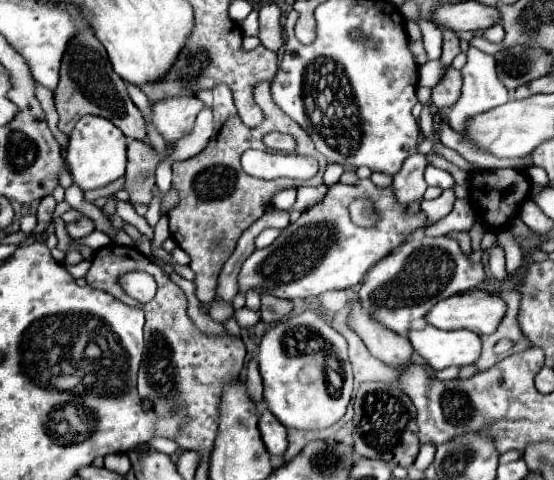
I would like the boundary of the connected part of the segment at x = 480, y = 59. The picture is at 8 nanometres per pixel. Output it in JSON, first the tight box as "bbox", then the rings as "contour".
{"bbox":[448,46,510,132],"contour":[[[472,46],[468,48],[466,56],[468,56],[468,62],[460,70],[462,72],[462,80],[464,80],[464,84],[462,84],[462,96],[458,98],[456,106],[450,108],[450,114],[448,114],[450,126],[456,132],[462,132],[464,130],[464,124],[466,124],[468,118],[472,118],[476,114],[482,114],[486,110],[492,110],[492,108],[500,106],[500,104],[506,104],[510,100],[508,90],[504,88],[504,84],[500,84],[500,78],[498,78],[498,72],[496,72],[496,58],[494,56],[484,54],[482,50],[472,48]]]}

